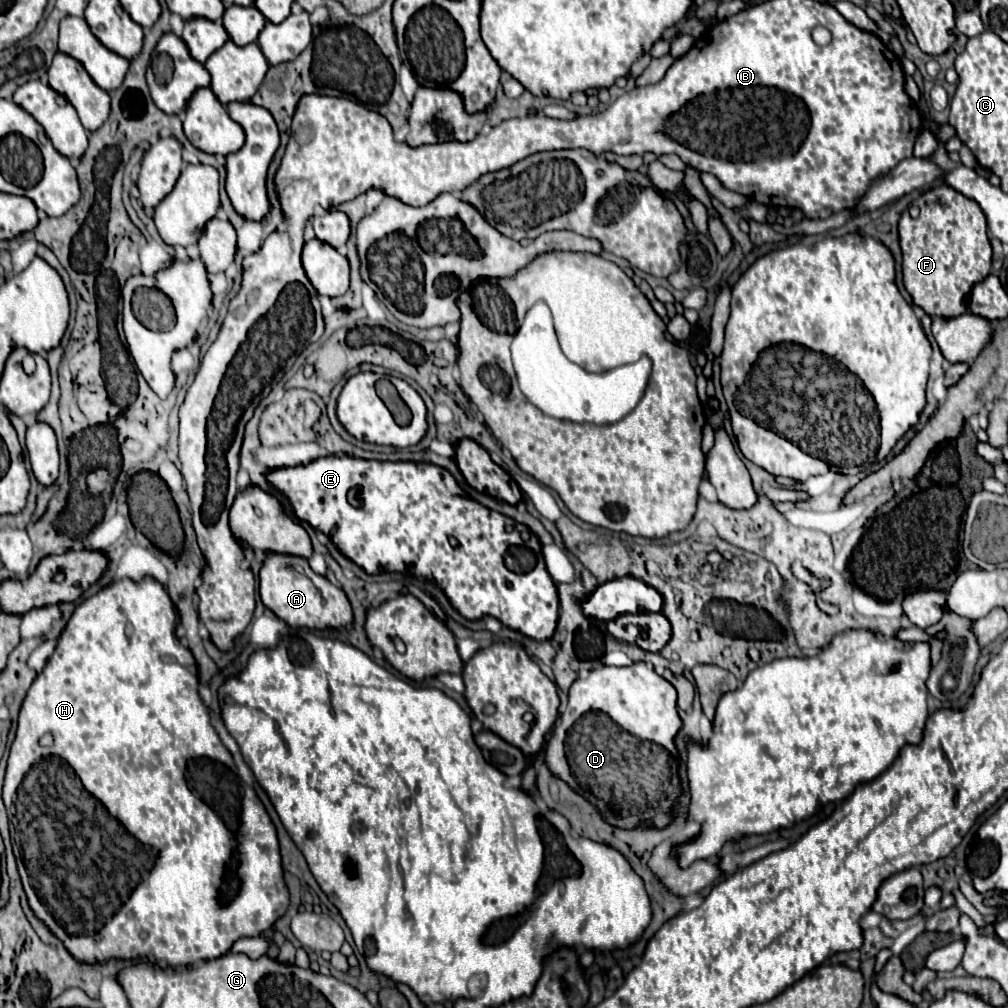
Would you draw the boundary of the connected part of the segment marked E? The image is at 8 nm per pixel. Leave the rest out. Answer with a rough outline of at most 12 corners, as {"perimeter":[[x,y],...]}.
{"perimeter":[[324,456],[266,480],[364,572],[552,638],[524,526],[426,462]]}

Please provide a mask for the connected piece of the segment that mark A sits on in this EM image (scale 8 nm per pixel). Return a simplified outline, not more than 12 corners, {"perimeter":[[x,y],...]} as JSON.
{"perimeter":[[266,554],[260,598],[292,628],[346,628],[346,594],[298,556]]}

